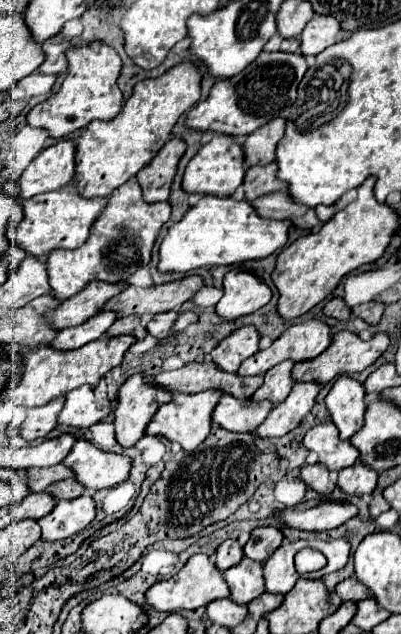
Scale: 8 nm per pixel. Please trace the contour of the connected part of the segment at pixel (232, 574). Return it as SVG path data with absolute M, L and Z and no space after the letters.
M242 559L238 565L224 571L224 581L230 587L230 601L248 605L252 599L264 593L264 579L262 579L262 565L254 563L252 559Z

